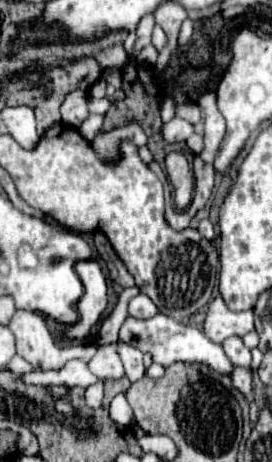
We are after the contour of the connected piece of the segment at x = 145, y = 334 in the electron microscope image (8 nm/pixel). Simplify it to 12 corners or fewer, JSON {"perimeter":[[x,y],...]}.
{"perimeter":[[162,313],[128,317],[120,341],[154,363],[202,363],[220,375],[234,365],[204,331]]}

